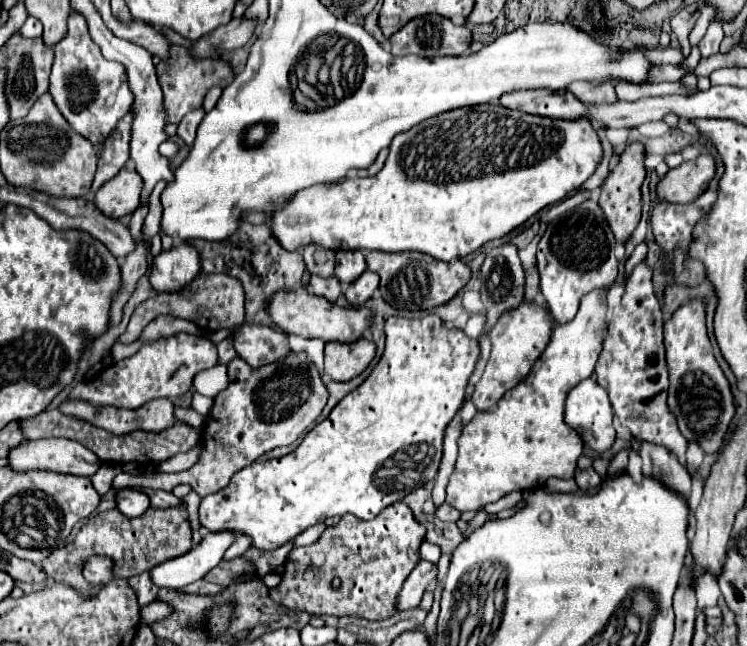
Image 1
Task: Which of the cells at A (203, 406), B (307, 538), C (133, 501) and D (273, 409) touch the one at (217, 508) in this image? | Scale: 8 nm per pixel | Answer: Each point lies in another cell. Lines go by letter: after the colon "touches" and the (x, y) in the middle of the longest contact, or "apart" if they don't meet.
A: apart
B: touches (306, 529)
C: apart
D: touches (229, 481)

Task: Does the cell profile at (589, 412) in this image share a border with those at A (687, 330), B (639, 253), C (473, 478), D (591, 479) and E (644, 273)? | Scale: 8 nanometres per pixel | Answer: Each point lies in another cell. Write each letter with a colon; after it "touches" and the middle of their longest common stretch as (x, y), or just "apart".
A: apart
B: apart
C: touches (564, 410)
D: apart
E: touches (607, 396)

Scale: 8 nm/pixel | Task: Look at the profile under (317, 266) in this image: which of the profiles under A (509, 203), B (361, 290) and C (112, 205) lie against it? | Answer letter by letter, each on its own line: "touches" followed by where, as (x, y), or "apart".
A: touches (316, 245)
B: apart
C: apart

